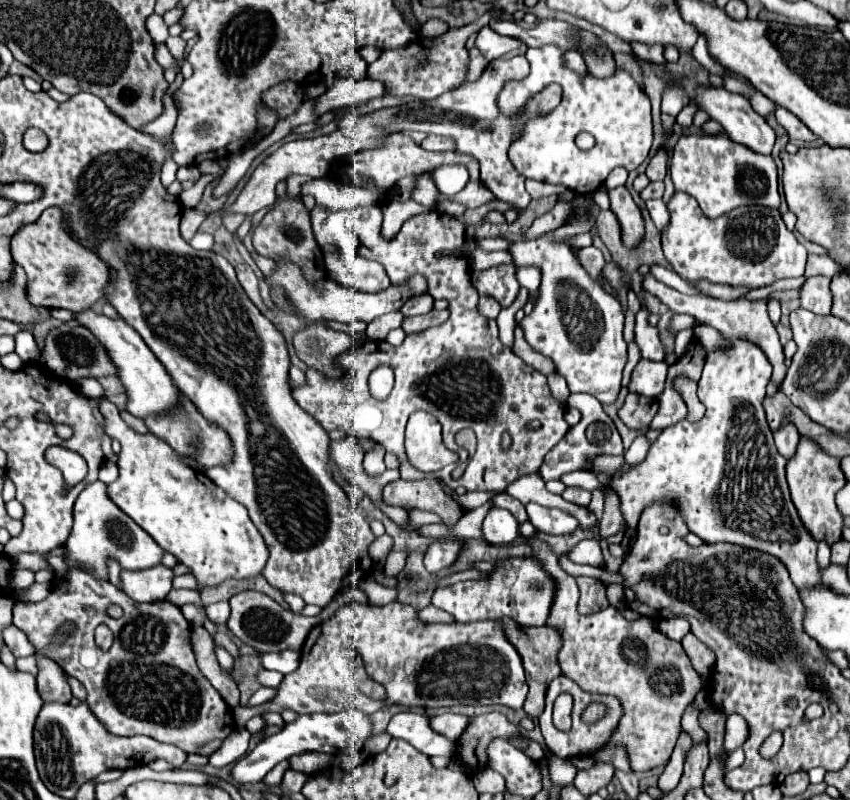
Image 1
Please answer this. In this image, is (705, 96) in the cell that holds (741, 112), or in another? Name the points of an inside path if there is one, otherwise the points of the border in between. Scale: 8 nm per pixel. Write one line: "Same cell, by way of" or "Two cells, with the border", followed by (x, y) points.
Same cell, by way of (719, 112)

